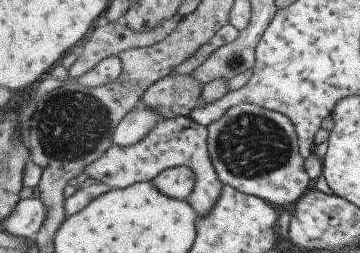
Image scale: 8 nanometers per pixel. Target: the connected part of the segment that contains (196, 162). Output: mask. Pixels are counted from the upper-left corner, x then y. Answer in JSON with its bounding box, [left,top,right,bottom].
[83,116,226,218]

